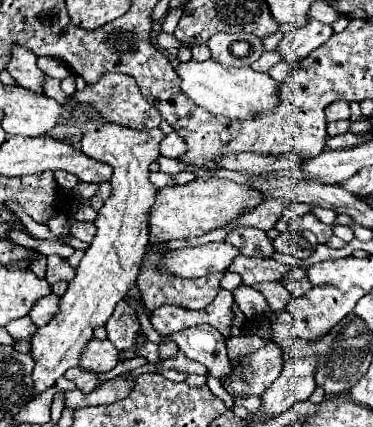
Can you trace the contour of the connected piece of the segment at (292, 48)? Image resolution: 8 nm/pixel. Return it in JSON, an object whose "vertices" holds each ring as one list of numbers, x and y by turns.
{"vertices":[[311,20,311,22,307,22,307,26,301,26,301,28,295,28,293,32,289,32,275,50,283,56,283,62,295,64,295,62,307,58,309,52,319,48,323,42,327,42,331,38,331,34,333,34,333,30,329,24]]}

